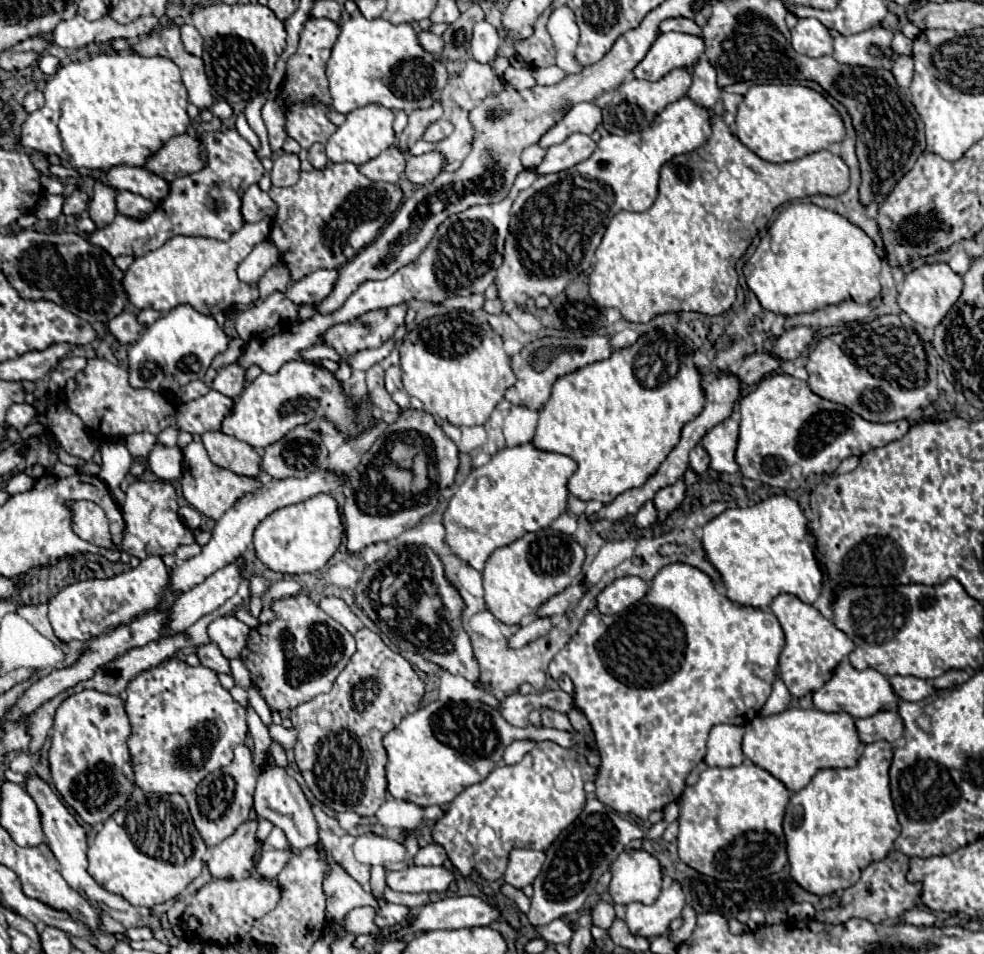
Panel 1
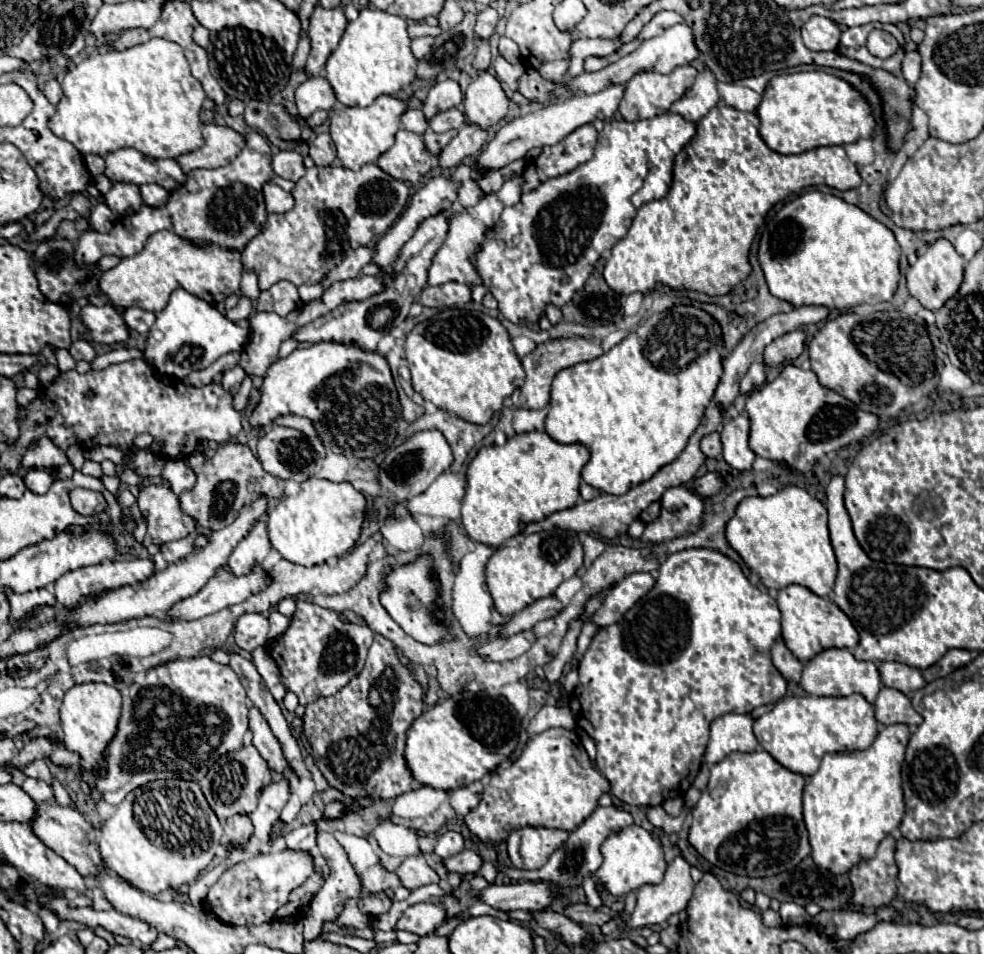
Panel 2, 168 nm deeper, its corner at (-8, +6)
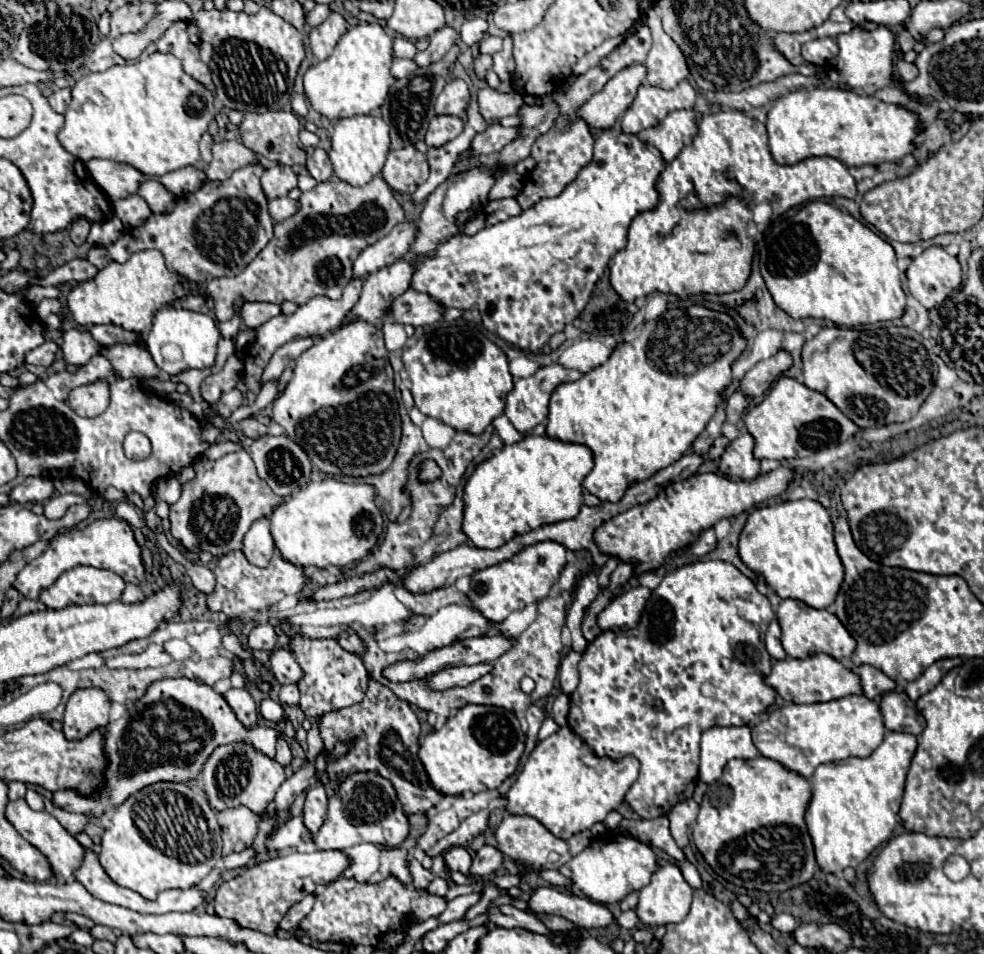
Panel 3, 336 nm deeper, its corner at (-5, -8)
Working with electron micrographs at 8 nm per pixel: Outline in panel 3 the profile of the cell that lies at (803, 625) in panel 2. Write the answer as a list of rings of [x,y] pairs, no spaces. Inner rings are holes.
[[[783,599],[777,609],[777,621],[781,625],[783,649],[793,659],[807,659],[817,653],[831,655],[835,659],[847,659],[855,651],[855,639],[847,633],[843,623],[825,609],[813,609],[797,599]]]

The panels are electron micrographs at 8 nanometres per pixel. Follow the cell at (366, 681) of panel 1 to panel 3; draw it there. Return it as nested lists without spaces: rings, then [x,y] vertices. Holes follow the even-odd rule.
[[[373,677],[369,679],[369,689],[365,699],[357,705],[325,713],[319,719],[319,733],[323,737],[323,751],[333,751],[335,743],[351,743],[353,747],[339,759],[327,761],[327,775],[331,781],[341,785],[349,775],[359,771],[375,771],[381,777],[389,779],[397,791],[397,799],[401,801],[407,813],[425,813],[433,805],[441,801],[431,783],[427,783],[427,773],[417,759],[419,749],[419,719],[411,705],[399,699],[389,687],[381,685]]]

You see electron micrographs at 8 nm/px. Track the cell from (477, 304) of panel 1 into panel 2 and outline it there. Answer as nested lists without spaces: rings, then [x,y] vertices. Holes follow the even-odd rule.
[[[448,281],[446,285],[436,285],[436,287],[426,285],[418,297],[420,305],[424,307],[462,305],[470,301],[470,287],[456,281]]]

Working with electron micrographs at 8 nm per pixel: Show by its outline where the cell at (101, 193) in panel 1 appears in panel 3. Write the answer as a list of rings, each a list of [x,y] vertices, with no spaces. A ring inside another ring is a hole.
[[[131,195],[123,201],[115,201],[113,213],[115,213],[115,217],[119,217],[123,221],[123,225],[139,227],[147,221],[147,217],[151,215],[151,209],[147,207],[147,203],[139,195]]]

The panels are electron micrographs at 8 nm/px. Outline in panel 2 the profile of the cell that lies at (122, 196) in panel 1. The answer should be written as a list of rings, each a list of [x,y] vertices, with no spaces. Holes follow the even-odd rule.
[[[158,183],[140,185],[140,193],[142,193],[144,203],[150,207],[162,207],[162,205],[166,205],[166,201],[170,197],[170,193],[166,189],[162,189]]]

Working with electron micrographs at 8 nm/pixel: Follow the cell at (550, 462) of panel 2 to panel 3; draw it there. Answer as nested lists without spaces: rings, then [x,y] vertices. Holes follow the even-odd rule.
[[[527,435],[519,443],[505,445],[497,455],[477,465],[473,475],[467,479],[463,493],[463,503],[465,503],[463,533],[475,547],[495,549],[511,541],[517,535],[517,531],[531,531],[547,523],[573,519],[583,505],[581,481],[591,469],[593,469],[593,455],[591,449],[585,445],[563,443],[557,439],[549,439],[545,435],[543,437]]]

